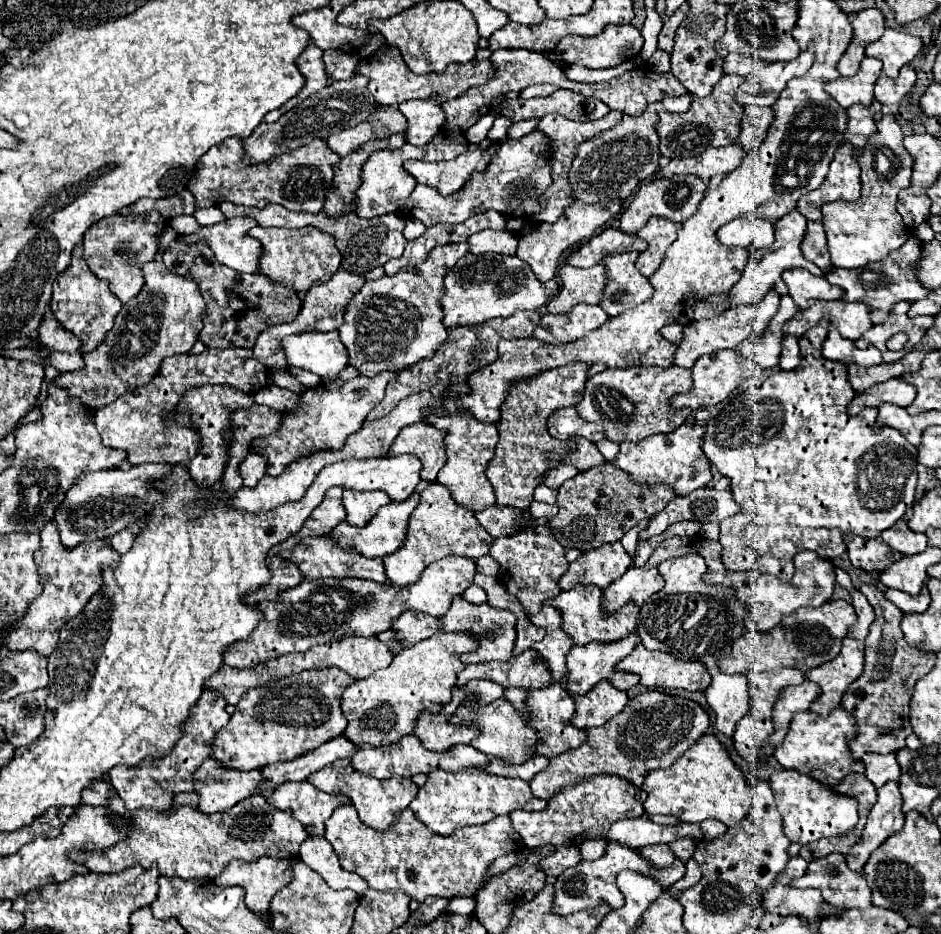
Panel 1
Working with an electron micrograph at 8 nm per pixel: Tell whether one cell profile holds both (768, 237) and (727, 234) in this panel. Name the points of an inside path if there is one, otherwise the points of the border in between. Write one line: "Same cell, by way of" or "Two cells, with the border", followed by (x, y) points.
Same cell, by way of (746, 233)

